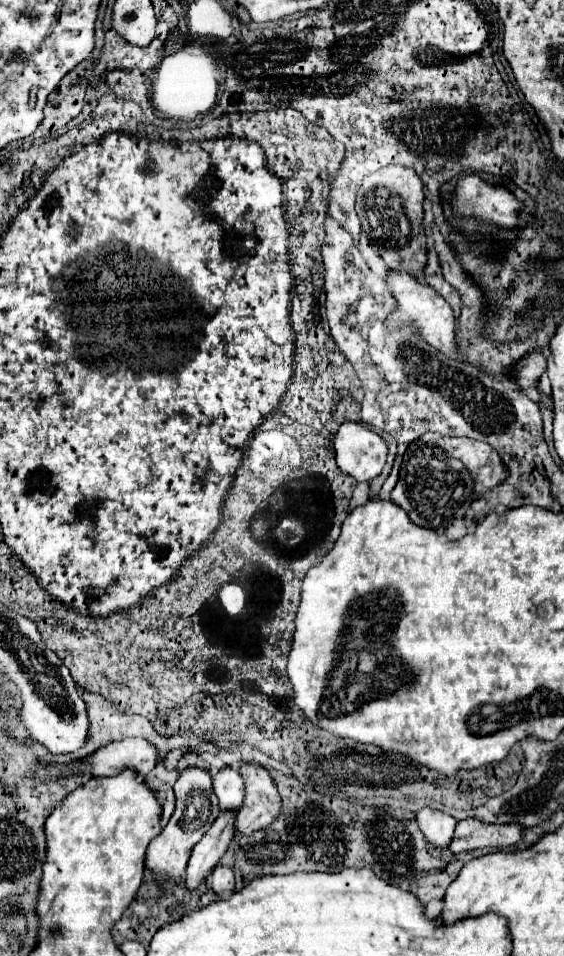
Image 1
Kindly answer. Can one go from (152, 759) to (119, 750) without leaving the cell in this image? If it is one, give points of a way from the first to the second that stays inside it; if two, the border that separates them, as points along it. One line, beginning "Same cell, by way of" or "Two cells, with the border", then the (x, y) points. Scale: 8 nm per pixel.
Same cell, by way of (152, 758)

